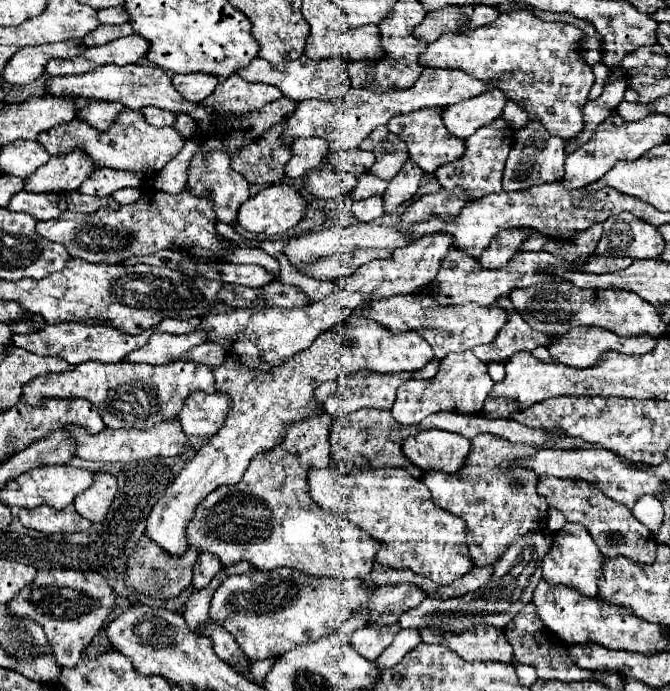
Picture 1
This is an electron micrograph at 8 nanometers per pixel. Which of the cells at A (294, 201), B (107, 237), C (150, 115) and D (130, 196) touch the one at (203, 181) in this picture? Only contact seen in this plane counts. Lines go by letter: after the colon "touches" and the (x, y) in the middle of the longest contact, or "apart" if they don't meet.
A: touches (239, 207)
B: touches (206, 197)
C: apart
D: apart

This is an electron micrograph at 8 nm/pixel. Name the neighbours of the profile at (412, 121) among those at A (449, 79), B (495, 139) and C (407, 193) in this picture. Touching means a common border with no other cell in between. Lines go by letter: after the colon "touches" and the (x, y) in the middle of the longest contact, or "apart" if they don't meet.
A: touches (414, 111)
B: touches (455, 159)
C: touches (416, 165)

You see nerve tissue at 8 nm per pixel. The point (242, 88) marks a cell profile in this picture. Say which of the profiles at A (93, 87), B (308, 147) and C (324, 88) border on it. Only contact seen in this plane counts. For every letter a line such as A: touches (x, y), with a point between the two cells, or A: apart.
A: touches (209, 108)
B: apart
C: touches (261, 82)

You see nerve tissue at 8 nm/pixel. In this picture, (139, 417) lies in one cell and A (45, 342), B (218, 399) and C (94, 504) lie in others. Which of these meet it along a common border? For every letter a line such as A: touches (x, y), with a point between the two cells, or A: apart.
A: touches (98, 361)
B: touches (193, 393)
C: apart

